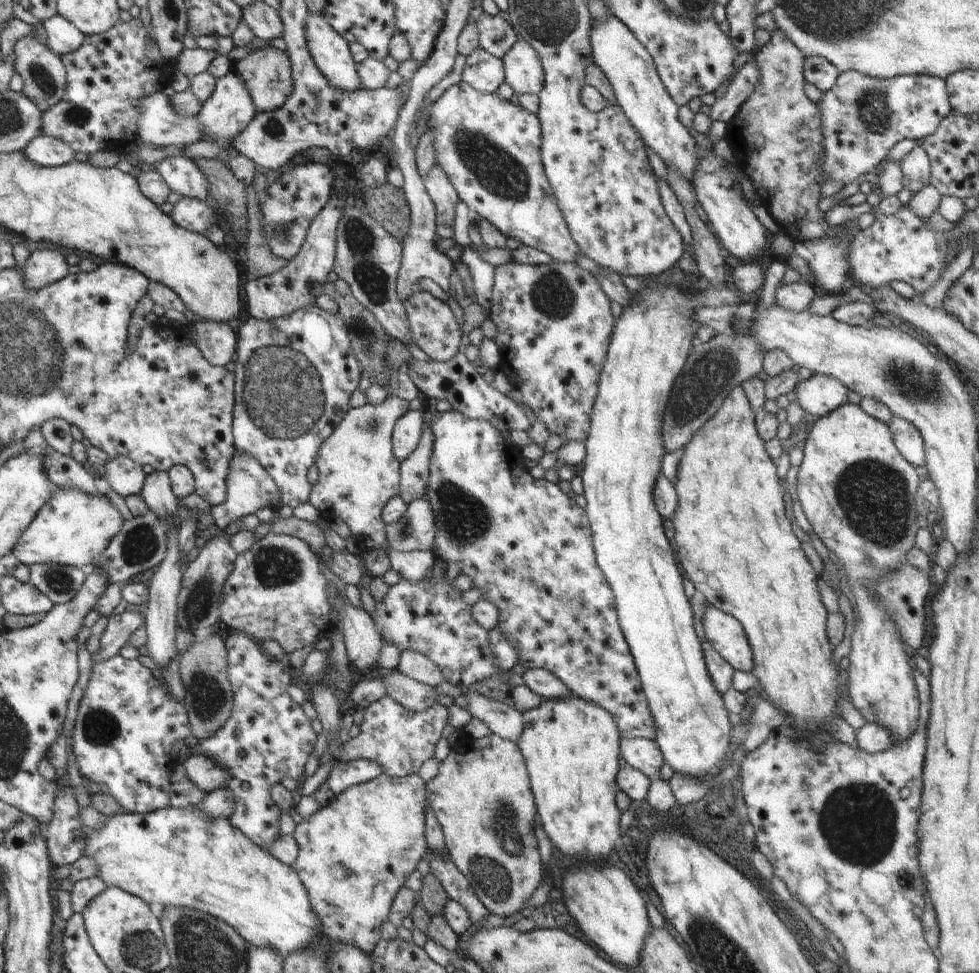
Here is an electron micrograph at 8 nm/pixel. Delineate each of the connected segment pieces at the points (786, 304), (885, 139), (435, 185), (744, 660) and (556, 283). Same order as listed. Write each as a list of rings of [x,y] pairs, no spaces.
[[[810,282],[779,283],[774,291],[775,304],[793,311],[806,311],[817,290]]]
[[[844,71],[839,73],[835,84],[823,92],[822,99],[816,104],[823,126],[824,154],[821,156],[821,170],[825,175],[824,182],[830,180],[843,183],[844,188],[856,183],[860,174],[872,179],[876,166],[890,156],[890,150],[897,142],[904,139],[921,141],[936,132],[941,120],[953,112],[945,80],[918,74],[879,79],[856,71]]]
[[[434,162],[430,174],[422,182],[436,208],[437,236],[454,238],[454,209],[459,197],[452,182],[446,176],[446,172],[442,171],[438,162]]]
[[[710,605],[697,623],[698,628],[704,630],[712,648],[734,670],[753,672],[755,662],[752,660],[751,646],[738,620]]]
[[[512,261],[494,267],[493,276],[491,305],[487,318],[492,320],[498,327],[498,336],[496,336],[495,342],[500,350],[502,358],[498,370],[505,373],[506,377],[509,378],[509,397],[513,397],[523,409],[524,407],[522,405],[526,404],[526,408],[530,408],[530,412],[534,412],[536,417],[540,418],[546,425],[546,428],[549,428],[550,434],[556,434],[556,436],[562,438],[563,444],[572,441],[585,444],[591,427],[591,412],[595,403],[595,398],[597,397],[599,374],[607,355],[608,345],[610,344],[616,319],[612,311],[610,311],[611,300],[609,300],[609,296],[602,290],[600,283],[595,279],[592,273],[582,269],[573,262],[563,263],[562,261],[554,261],[552,264],[530,266]]]

